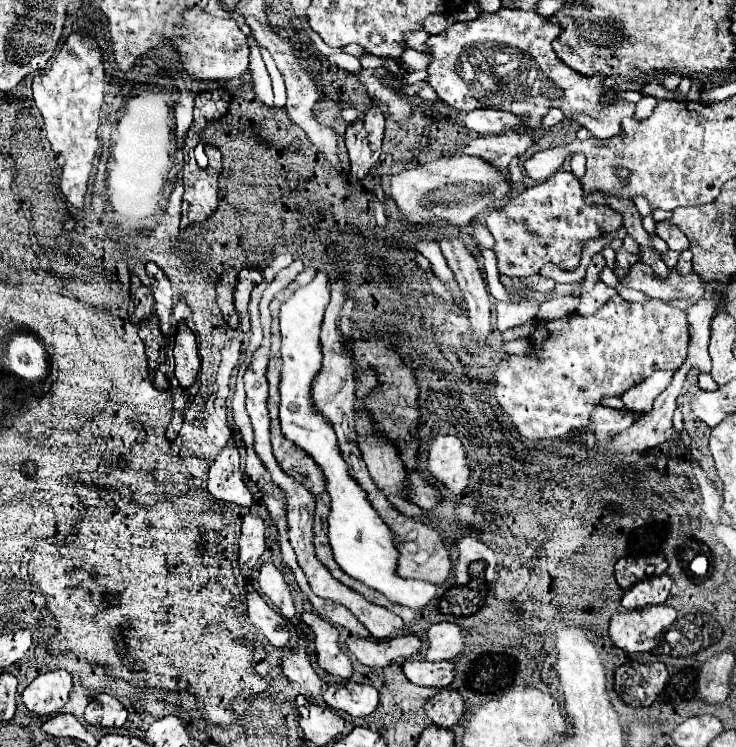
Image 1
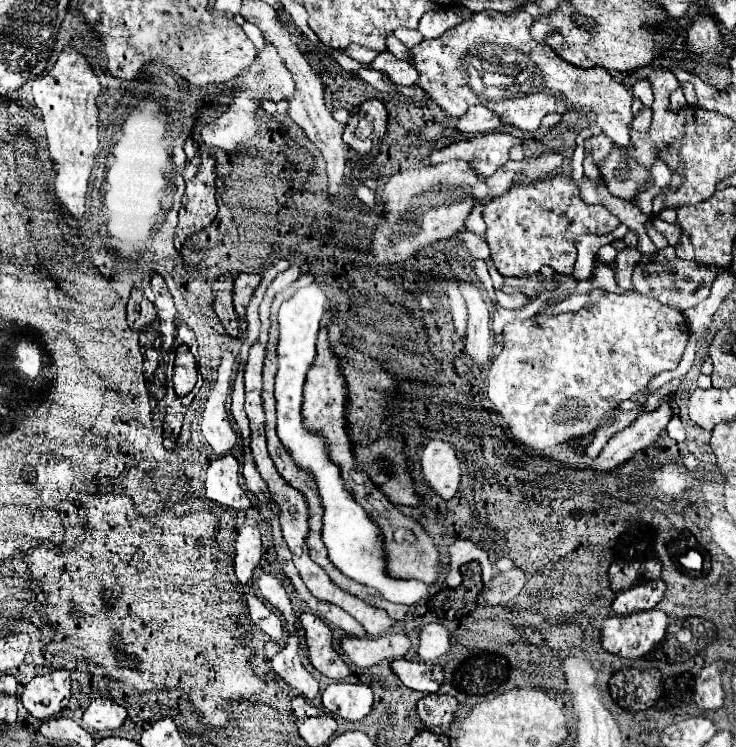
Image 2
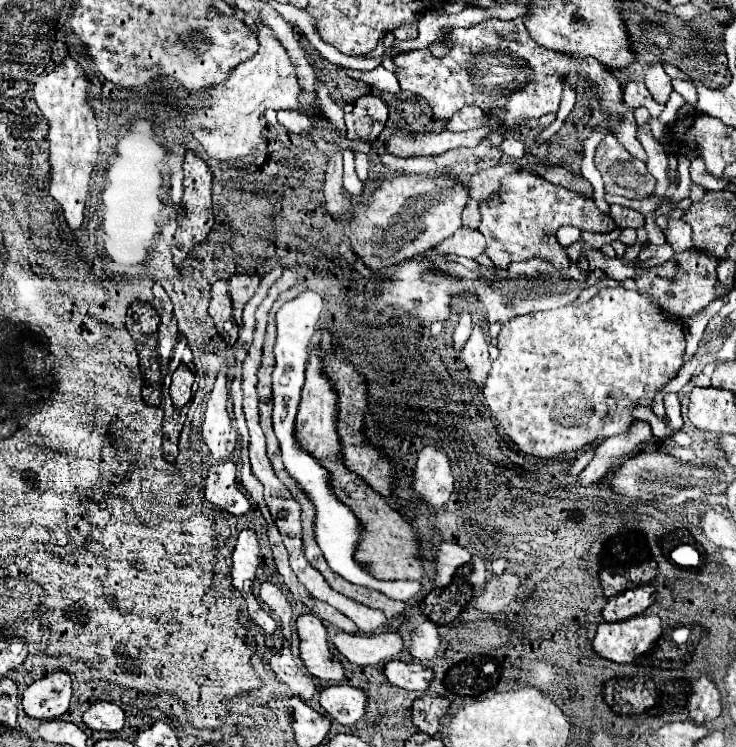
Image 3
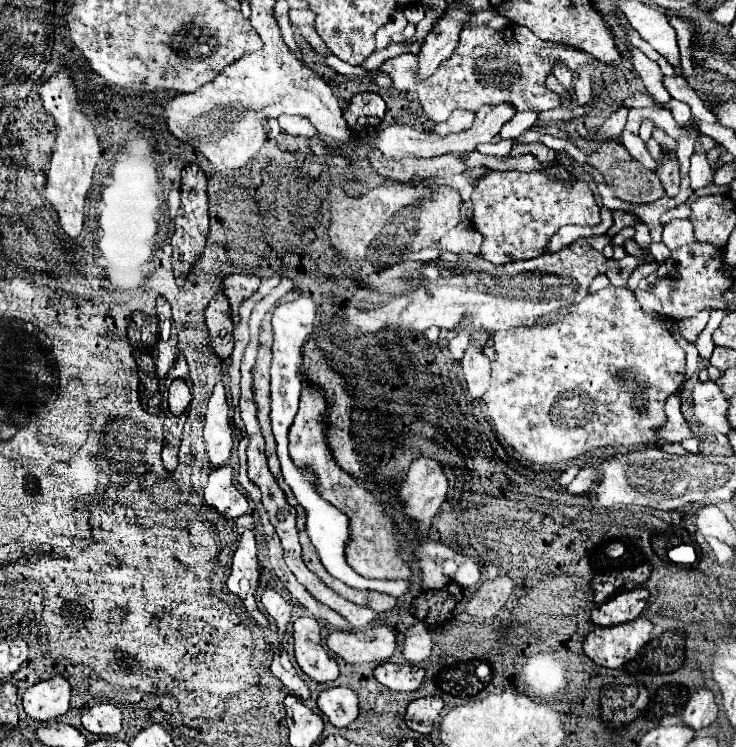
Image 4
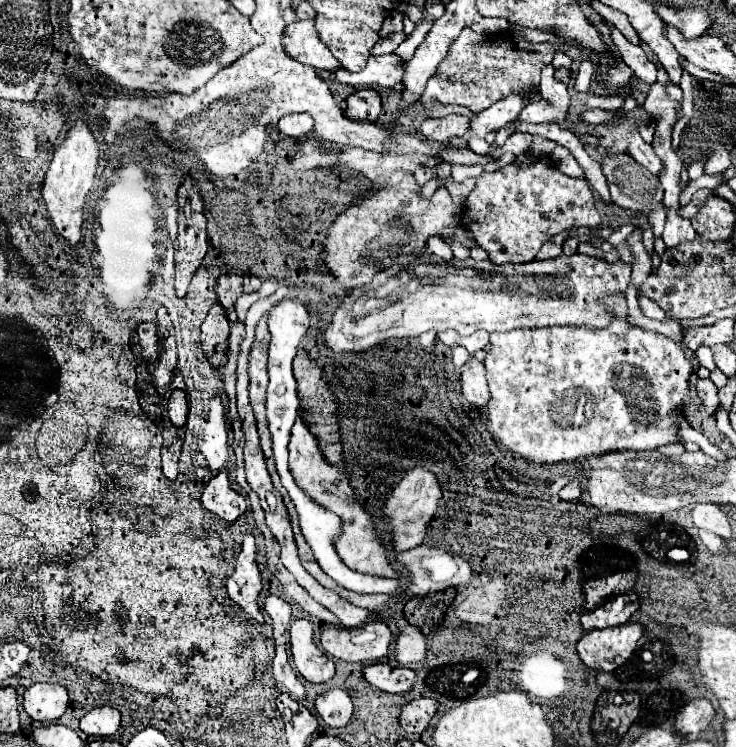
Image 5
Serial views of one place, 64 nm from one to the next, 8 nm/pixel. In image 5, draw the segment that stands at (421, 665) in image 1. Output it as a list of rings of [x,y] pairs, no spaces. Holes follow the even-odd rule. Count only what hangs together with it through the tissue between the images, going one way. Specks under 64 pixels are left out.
[[[370,664],[362,670],[364,680],[372,684],[374,688],[390,694],[400,694],[408,692],[414,684],[416,672],[410,668],[400,668],[400,666],[388,666],[388,664]]]

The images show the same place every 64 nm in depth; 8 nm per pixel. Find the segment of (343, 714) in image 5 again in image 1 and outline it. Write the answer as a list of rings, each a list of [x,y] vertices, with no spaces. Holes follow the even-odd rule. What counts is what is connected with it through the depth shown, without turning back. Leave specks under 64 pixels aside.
[[[336,682],[324,692],[324,704],[330,710],[346,712],[354,718],[364,718],[378,706],[378,690],[368,684]]]

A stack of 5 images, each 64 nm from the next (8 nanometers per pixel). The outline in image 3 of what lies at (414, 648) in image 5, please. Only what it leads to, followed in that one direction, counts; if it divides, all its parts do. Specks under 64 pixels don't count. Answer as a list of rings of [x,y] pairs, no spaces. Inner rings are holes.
[[[424,622],[418,628],[412,630],[412,642],[410,642],[410,656],[418,662],[428,662],[436,656],[440,648],[440,636],[438,636],[438,626],[432,622]]]

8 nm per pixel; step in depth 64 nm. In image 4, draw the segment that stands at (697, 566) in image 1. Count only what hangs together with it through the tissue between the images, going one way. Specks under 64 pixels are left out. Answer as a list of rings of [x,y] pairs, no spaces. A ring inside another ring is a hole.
[[[688,544],[674,546],[674,548],[668,552],[668,558],[670,558],[674,564],[682,564],[682,566],[692,566],[692,564],[696,564],[696,552],[694,552],[694,548],[688,546]]]

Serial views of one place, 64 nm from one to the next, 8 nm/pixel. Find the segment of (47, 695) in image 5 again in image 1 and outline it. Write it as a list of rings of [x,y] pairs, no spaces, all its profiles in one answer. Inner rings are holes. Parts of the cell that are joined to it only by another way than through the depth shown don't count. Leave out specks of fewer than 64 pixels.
[[[50,670],[36,676],[22,692],[24,706],[36,716],[56,716],[68,702],[72,690],[72,676],[66,670]]]

